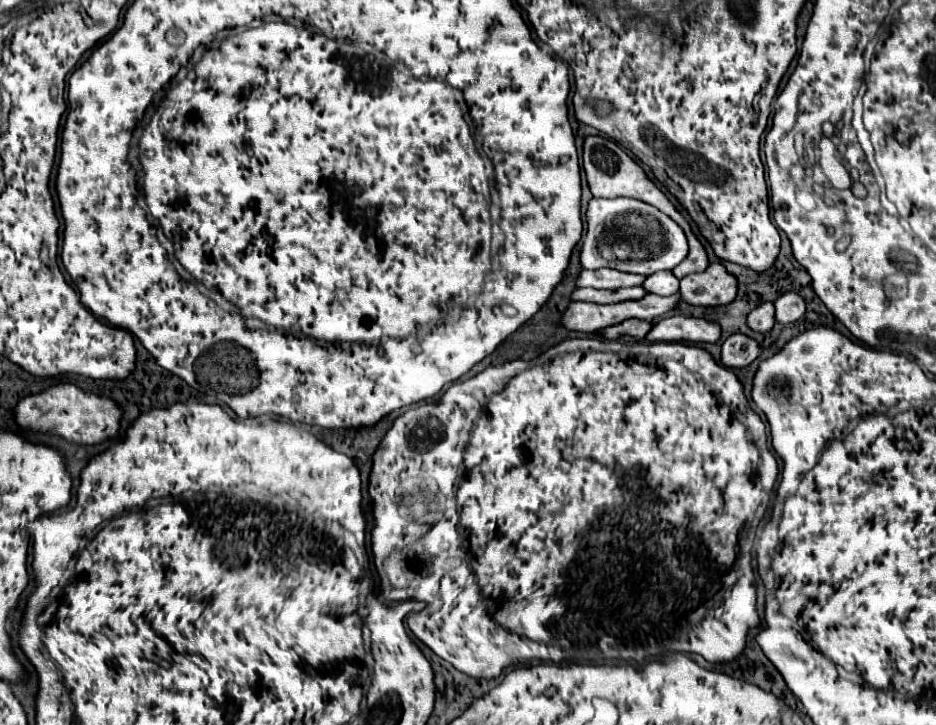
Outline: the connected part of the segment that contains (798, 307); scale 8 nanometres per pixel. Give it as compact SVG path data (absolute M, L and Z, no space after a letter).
M796 292L782 294L774 302L774 308L776 308L776 320L780 324L792 324L792 322L800 320L804 316L804 312L806 312L806 304L804 304L802 296L798 296Z

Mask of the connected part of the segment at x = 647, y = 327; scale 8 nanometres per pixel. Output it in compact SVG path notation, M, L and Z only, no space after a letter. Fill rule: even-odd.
M632 318L632 320L626 320L622 324L616 324L616 326L600 330L600 336L608 338L608 340L616 340L618 336L630 336L634 340L644 340L650 330L652 330L652 322Z

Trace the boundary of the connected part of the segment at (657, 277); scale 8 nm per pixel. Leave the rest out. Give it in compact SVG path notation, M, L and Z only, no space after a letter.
M670 270L666 272L658 272L646 278L646 282L642 284L648 292L658 294L658 296L672 296L678 292L678 278L674 278L674 274Z

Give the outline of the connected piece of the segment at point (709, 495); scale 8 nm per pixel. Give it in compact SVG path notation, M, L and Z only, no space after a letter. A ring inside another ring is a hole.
M590 336L588 340L582 342L578 342L578 338L566 340L530 362L514 360L502 366L490 366L470 380L452 384L438 402L424 404L420 408L410 408L408 412L398 416L372 456L368 494L372 500L372 516L374 516L372 554L378 574L382 576L382 560L384 556L390 554L390 550L404 548L414 542L422 544L422 546L416 544L410 550L406 588L394 588L390 586L390 580L382 578L380 586L384 588L380 596L384 600L392 598L392 602L394 600L426 602L426 608L422 612L408 614L408 628L434 654L438 654L442 660L450 662L456 670L472 678L490 680L500 676L502 670L508 666L534 662L534 660L552 662L552 664L580 662L580 660L586 660L588 664L606 664L606 660L640 664L648 656L660 656L664 652L682 652L682 654L700 654L708 662L732 662L744 652L748 630L760 626L760 618L756 610L753 557L741 560L740 554L742 550L752 550L748 548L750 544L748 540L744 544L742 534L746 534L744 538L750 538L750 534L755 533L768 509L771 492L778 478L778 462L774 454L768 450L766 440L765 425L759 415L750 408L744 394L744 386L738 380L738 376L732 370L720 366L712 358L712 354L700 346L682 344L682 342L652 342L652 344L644 342L644 344L626 346L620 342L612 344L612 342L596 340L596 336ZM456 476L458 476L458 500L454 492ZM430 482L438 486L434 492L430 492L428 486ZM458 522L462 526L464 538L458 536Z

